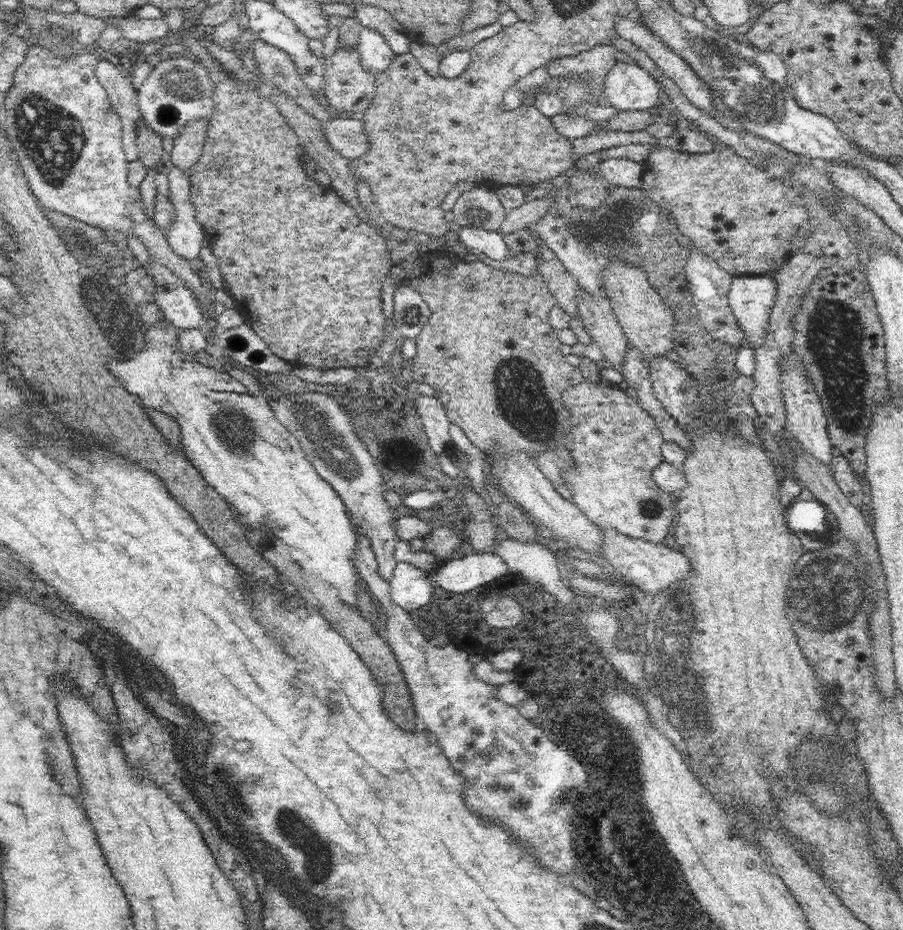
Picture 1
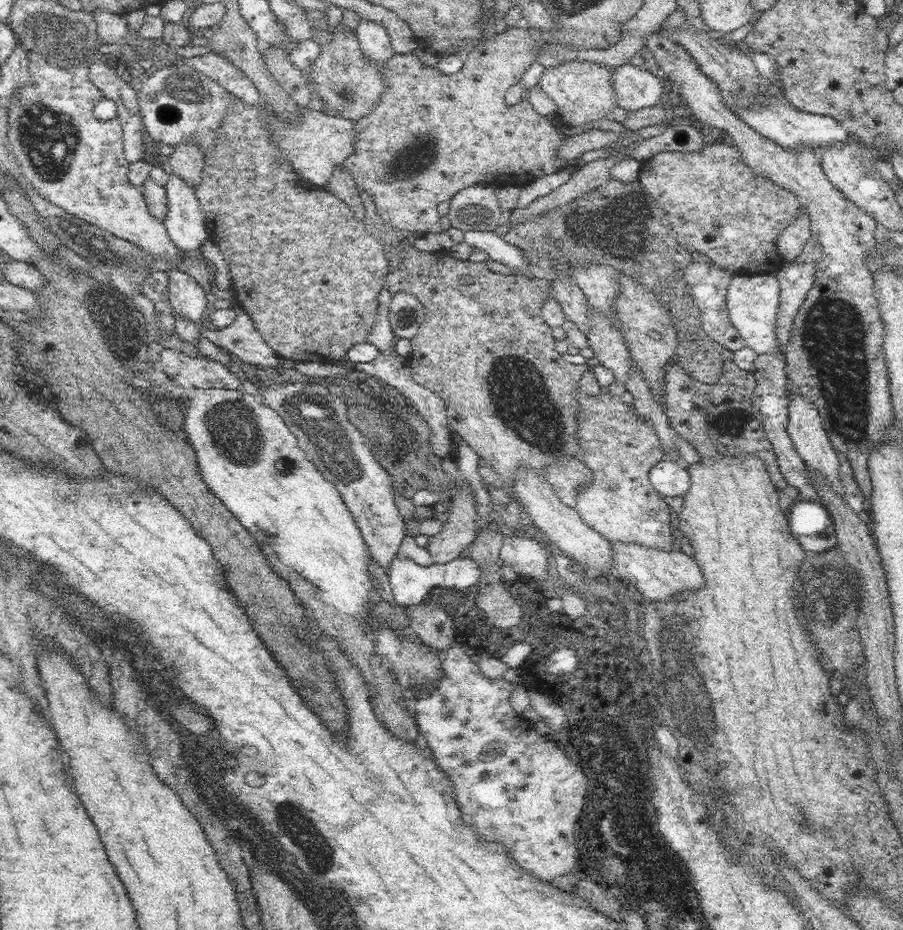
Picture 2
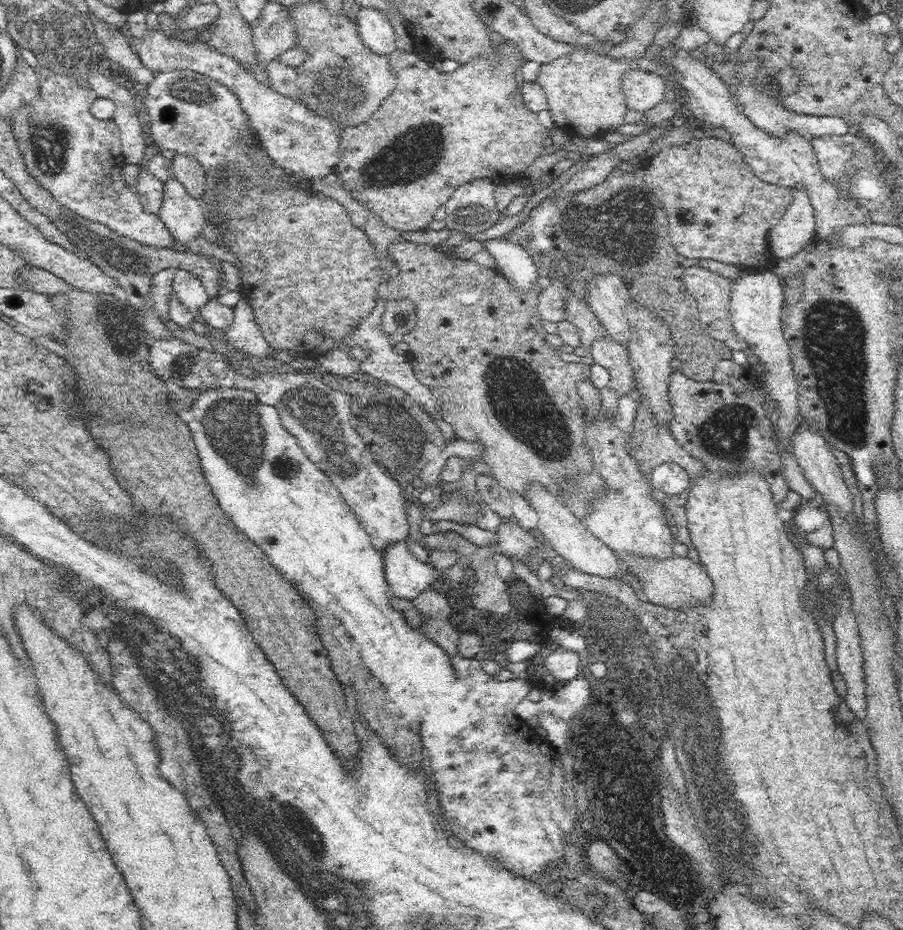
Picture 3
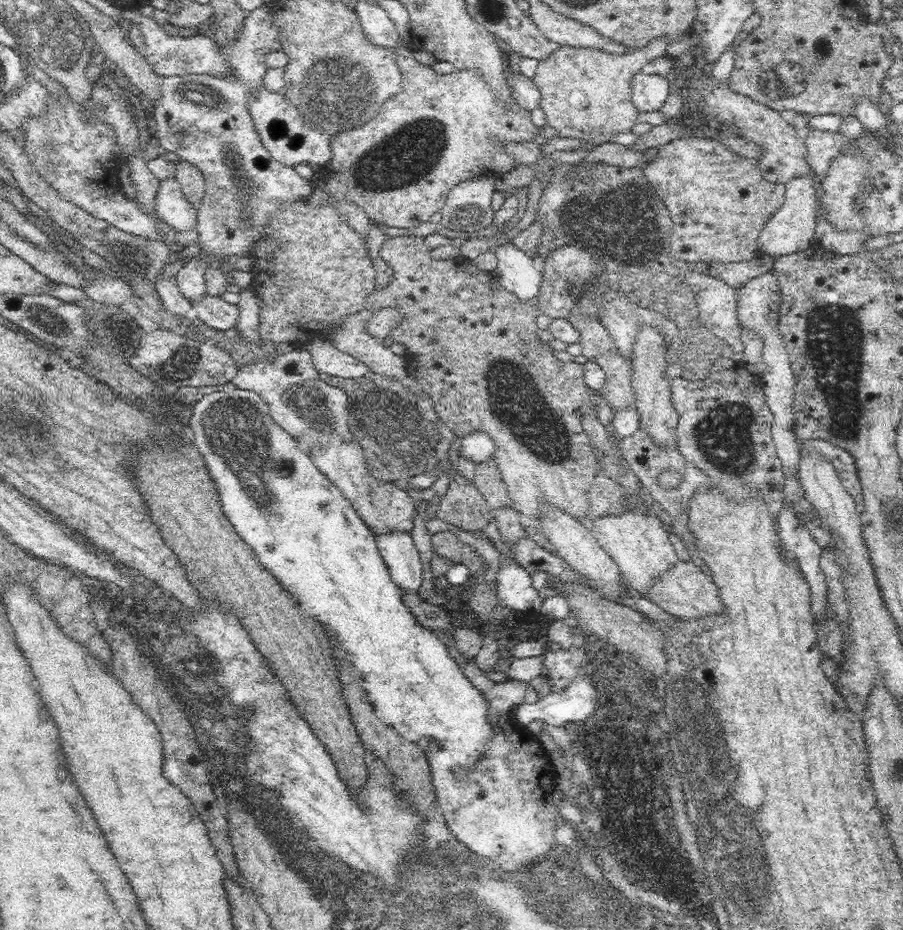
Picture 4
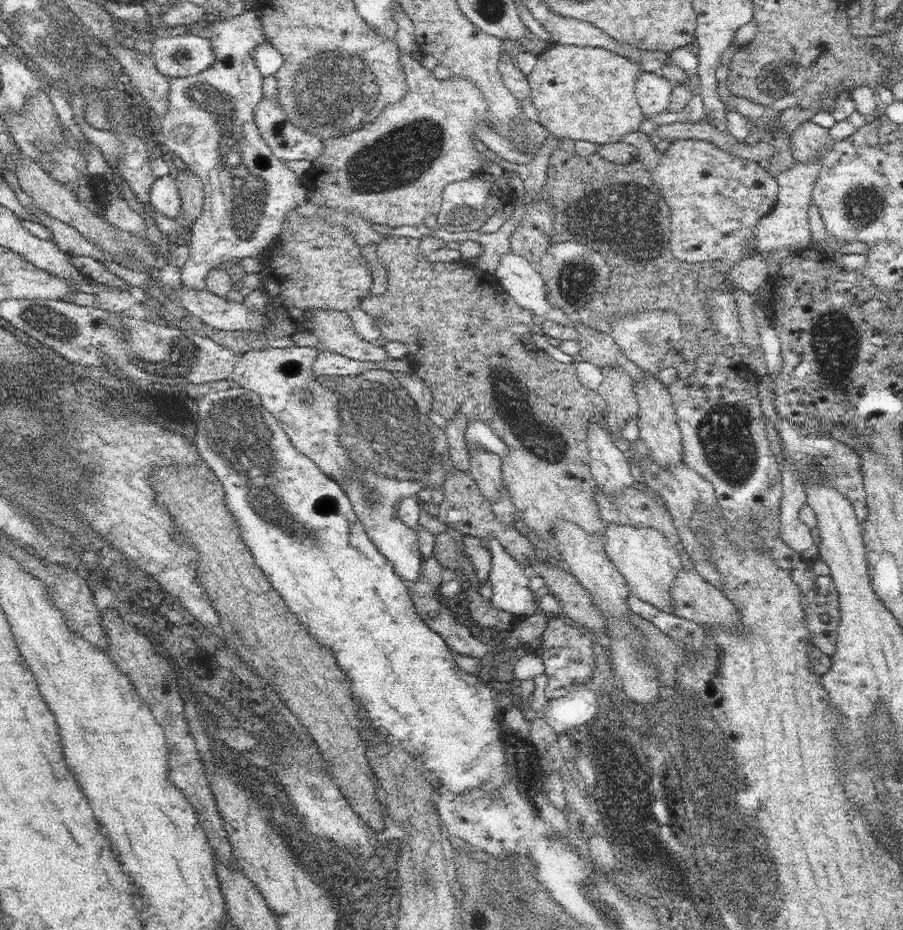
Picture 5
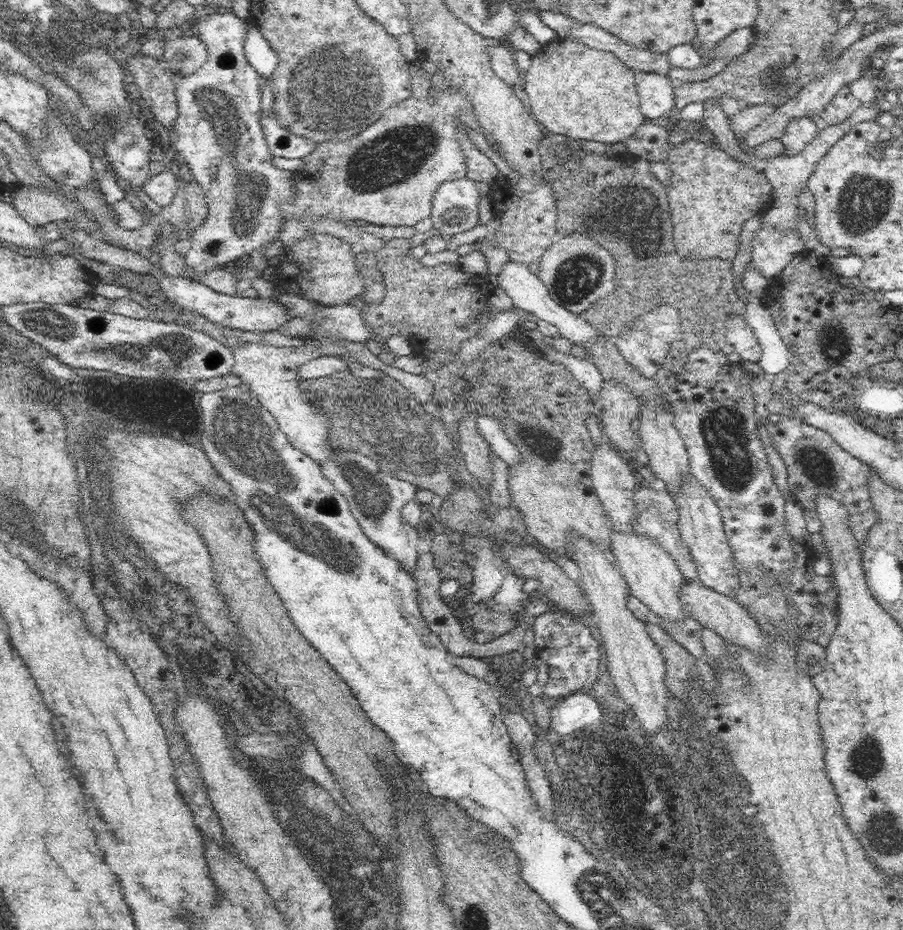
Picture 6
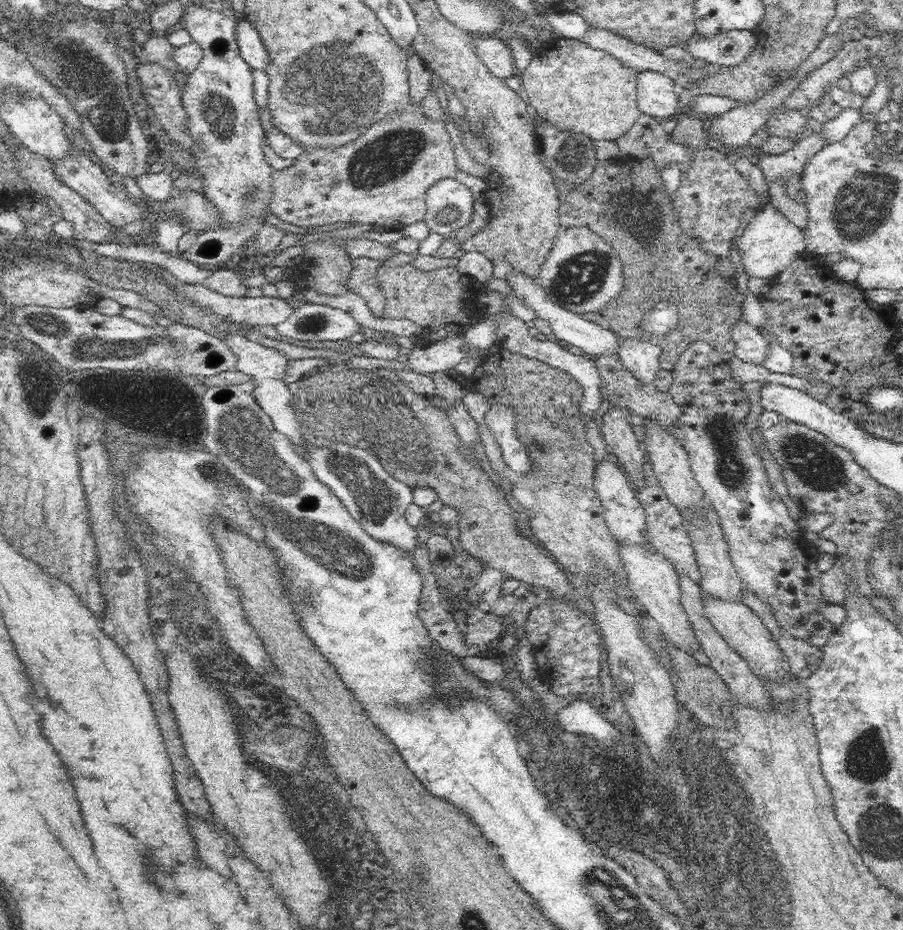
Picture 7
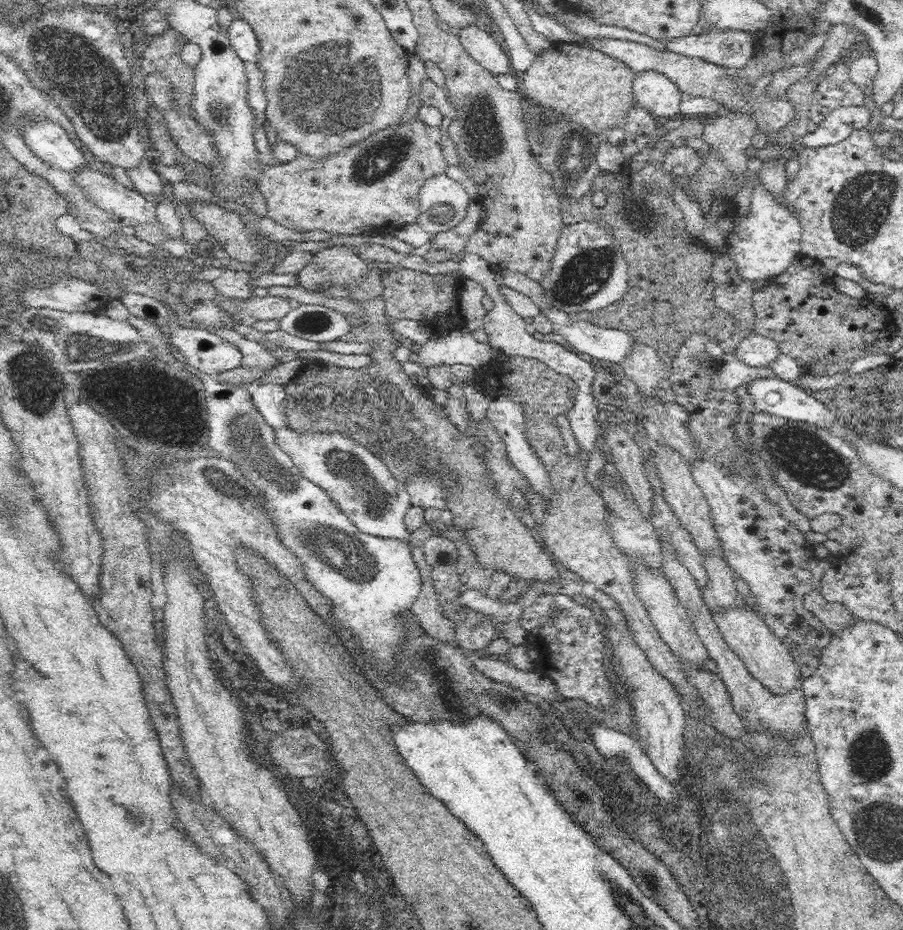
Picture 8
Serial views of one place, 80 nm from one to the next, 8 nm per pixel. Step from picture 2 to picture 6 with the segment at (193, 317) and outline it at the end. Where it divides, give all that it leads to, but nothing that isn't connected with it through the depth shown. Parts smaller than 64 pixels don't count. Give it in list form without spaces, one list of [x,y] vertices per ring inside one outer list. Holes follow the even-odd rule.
[[[211,12],[206,16],[198,17],[197,28],[195,30],[197,37],[205,44],[207,49],[207,59],[206,64],[196,70],[196,72],[191,75],[182,77],[180,81],[177,82],[176,88],[174,88],[174,95],[176,95],[176,105],[178,105],[178,116],[176,120],[172,122],[170,128],[165,128],[169,132],[169,137],[171,142],[173,142],[173,151],[180,160],[185,162],[187,166],[191,169],[194,179],[199,182],[202,190],[205,192],[206,205],[208,205],[208,216],[206,220],[198,225],[195,229],[190,231],[190,242],[191,247],[186,254],[186,265],[187,265],[187,277],[194,282],[200,283],[200,278],[206,275],[206,271],[210,268],[215,269],[221,268],[225,263],[230,262],[230,260],[245,258],[249,256],[253,250],[262,247],[266,242],[272,240],[274,236],[279,236],[282,232],[284,226],[281,225],[283,216],[279,206],[282,201],[287,201],[291,199],[294,194],[293,182],[291,181],[292,172],[283,171],[278,169],[272,163],[273,154],[267,145],[266,139],[264,138],[264,133],[262,132],[262,127],[260,126],[260,114],[261,110],[261,76],[258,72],[248,63],[248,59],[245,55],[244,50],[244,39],[247,30],[254,25],[249,18],[240,18],[233,12]]]

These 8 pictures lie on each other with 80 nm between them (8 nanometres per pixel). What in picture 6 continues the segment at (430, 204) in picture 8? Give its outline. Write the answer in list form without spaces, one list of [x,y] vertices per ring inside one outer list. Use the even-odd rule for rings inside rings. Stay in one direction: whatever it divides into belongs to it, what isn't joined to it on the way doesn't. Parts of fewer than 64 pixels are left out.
[[[473,180],[444,181],[432,199],[431,224],[442,234],[454,234],[470,230],[479,224],[479,192]]]

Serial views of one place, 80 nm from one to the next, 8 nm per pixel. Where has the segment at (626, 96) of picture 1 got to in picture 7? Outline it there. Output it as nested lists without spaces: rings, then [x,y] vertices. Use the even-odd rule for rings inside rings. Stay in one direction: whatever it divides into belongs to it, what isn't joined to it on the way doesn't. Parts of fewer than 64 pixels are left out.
[[[642,71],[637,75],[637,107],[640,112],[662,121],[681,110],[674,81],[658,71]]]

